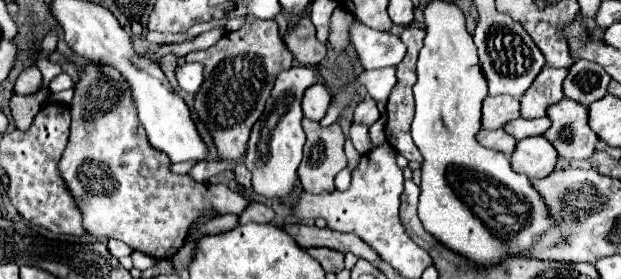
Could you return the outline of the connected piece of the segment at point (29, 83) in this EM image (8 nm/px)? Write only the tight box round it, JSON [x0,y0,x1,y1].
[16,66,40,95]

